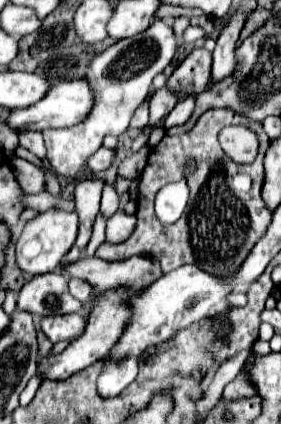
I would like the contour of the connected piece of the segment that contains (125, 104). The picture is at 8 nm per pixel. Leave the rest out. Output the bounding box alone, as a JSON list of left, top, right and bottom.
[42,20,176,176]

